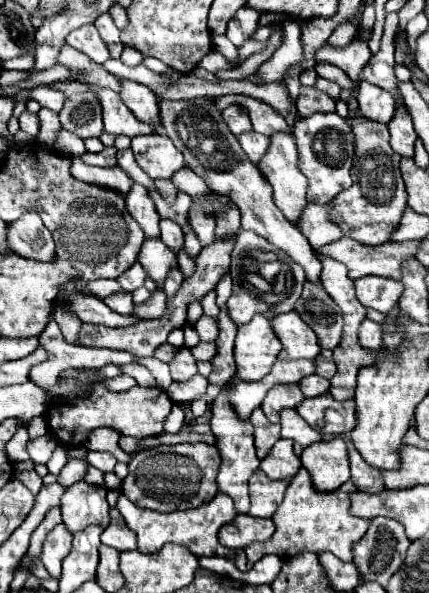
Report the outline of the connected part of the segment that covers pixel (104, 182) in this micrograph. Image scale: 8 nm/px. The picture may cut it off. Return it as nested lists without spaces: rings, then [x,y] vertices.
[[[73,157],[71,173],[73,173],[73,177],[77,177],[77,179],[81,179],[81,181],[115,189],[115,191],[119,191],[121,195],[129,193],[129,187],[133,187],[133,179],[127,177],[127,173],[123,173],[117,165],[115,165],[115,167],[109,167],[109,169],[89,167],[89,165],[85,165],[85,163],[81,161],[81,157]]]

